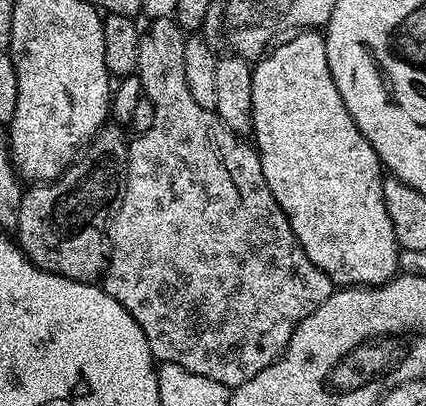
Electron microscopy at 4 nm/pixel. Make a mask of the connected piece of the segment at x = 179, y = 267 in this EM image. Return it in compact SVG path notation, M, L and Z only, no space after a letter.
M174 18L153 19L146 24L139 37L139 56L137 72L143 94L155 106L153 125L130 140L127 148L127 165L123 184L123 199L115 211L115 218L109 228L109 262L101 279L103 290L109 293L124 309L141 325L141 333L145 333L145 341L149 341L149 349L159 363L176 363L181 369L189 369L189 373L197 373L201 377L209 377L209 381L221 381L229 389L245 385L249 377L257 377L261 369L265 369L282 355L289 345L297 325L313 313L329 298L333 284L329 276L321 273L309 257L305 257L305 249L297 241L281 205L277 205L277 197L269 189L269 181L265 181L265 173L261 169L259 152L246 138L235 135L221 121L221 117L212 108L197 105L189 93L189 84L185 82L185 32Z

